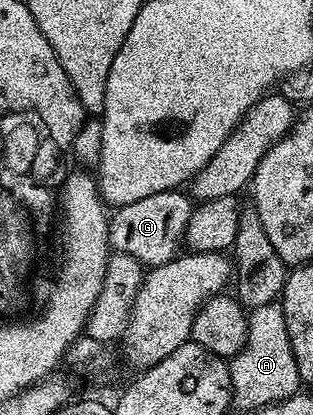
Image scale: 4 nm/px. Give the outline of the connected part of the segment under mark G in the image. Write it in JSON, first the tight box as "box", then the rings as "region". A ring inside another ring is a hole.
{"box":[109,190,192,269],"region":[[[183,190],[149,194],[149,198],[116,207],[115,217],[112,220],[110,217],[109,220],[110,247],[116,252],[133,254],[133,258],[137,258],[137,262],[141,262],[148,269],[174,260],[184,247],[184,236],[192,209],[192,197]]]}

